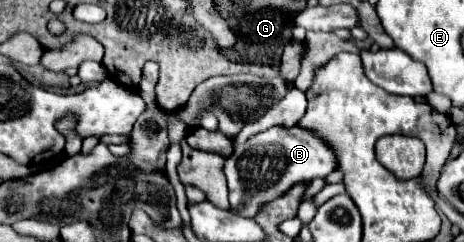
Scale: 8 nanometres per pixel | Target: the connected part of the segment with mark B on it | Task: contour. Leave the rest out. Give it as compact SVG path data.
M272 127L270 131L262 131L250 137L246 145L234 149L234 155L226 159L224 165L230 189L230 209L242 217L254 219L266 203L282 197L290 187L332 173L332 155L334 153L320 139L314 139L314 135L302 131L300 127Z

